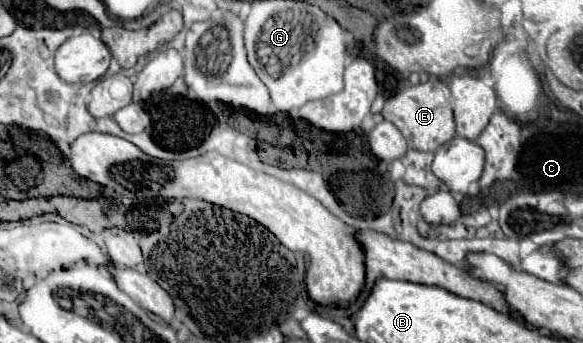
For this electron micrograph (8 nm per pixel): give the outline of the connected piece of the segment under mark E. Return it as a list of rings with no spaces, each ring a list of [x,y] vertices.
[[[438,79],[410,85],[394,97],[386,99],[382,115],[386,121],[394,123],[400,129],[400,133],[408,141],[408,147],[416,151],[436,151],[438,147],[442,147],[442,143],[448,143],[456,135],[450,107],[450,89]]]

